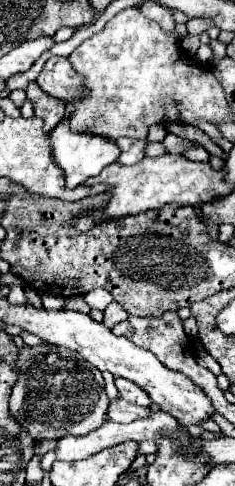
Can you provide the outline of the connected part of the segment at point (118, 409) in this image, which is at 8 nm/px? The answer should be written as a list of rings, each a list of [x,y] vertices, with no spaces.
[[[123,398],[109,400],[109,408],[107,408],[107,416],[109,416],[109,420],[113,420],[113,422],[133,422],[133,420],[145,418],[145,416],[149,416],[149,414],[151,414],[149,408],[135,406],[135,404],[131,404],[131,402],[125,402]]]

